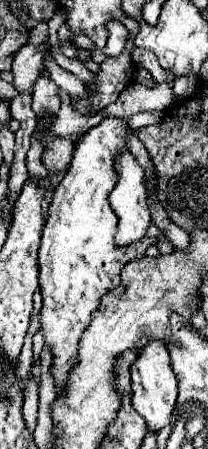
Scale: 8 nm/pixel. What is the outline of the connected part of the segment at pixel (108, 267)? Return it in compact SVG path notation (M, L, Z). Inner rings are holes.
M104 118L98 126L94 126L78 144L74 150L74 158L70 162L70 168L62 182L56 186L50 208L48 208L48 220L42 232L42 244L38 250L38 266L40 266L40 294L44 300L44 308L40 314L40 332L44 336L46 346L52 352L52 366L50 372L54 376L54 386L58 392L66 390L66 382L76 366L76 354L78 354L78 342L84 334L84 330L90 324L92 312L98 310L102 298L120 286L120 270L126 262L144 258L144 252L148 246L156 244L158 238L144 236L144 244L128 244L118 246L116 236L116 216L112 214L108 206L108 194L112 192L112 186L116 184L116 174L112 174L112 158L118 150L126 146L126 134L132 132L122 118Z

